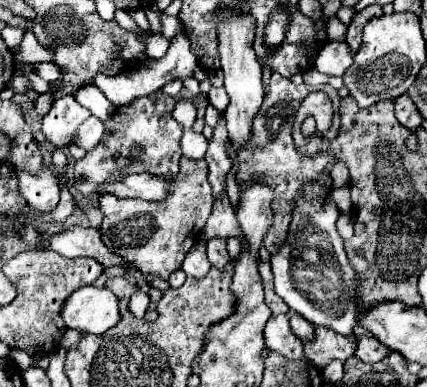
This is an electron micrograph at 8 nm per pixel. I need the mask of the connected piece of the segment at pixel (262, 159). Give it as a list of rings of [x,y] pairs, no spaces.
[[[273,73],[271,83],[269,83],[269,93],[267,93],[267,97],[265,97],[265,101],[263,101],[263,105],[251,125],[251,137],[249,137],[247,145],[235,157],[237,159],[237,173],[235,173],[237,183],[245,183],[245,185],[267,183],[267,187],[275,189],[275,197],[271,201],[271,209],[275,215],[273,215],[273,223],[271,223],[269,231],[263,237],[263,245],[271,255],[275,255],[279,251],[279,247],[283,245],[283,241],[287,239],[293,197],[299,193],[299,189],[305,183],[325,179],[323,169],[331,159],[331,155],[303,157],[293,147],[291,125],[293,125],[295,113],[297,113],[303,99],[305,99],[305,95],[299,93],[299,89],[289,79],[281,77],[279,73]]]

